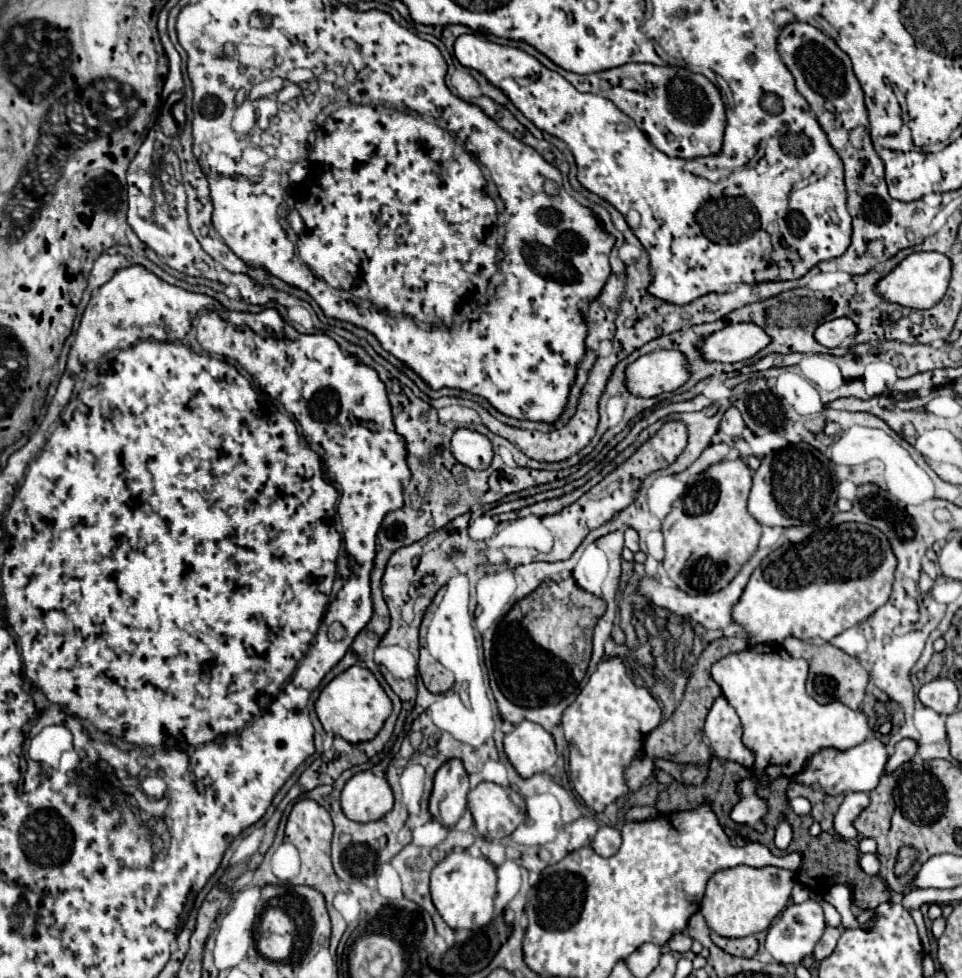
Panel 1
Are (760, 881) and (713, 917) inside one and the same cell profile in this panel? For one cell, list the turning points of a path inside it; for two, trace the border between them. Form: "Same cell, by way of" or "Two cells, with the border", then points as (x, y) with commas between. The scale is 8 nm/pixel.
Same cell, by way of (726, 915)

